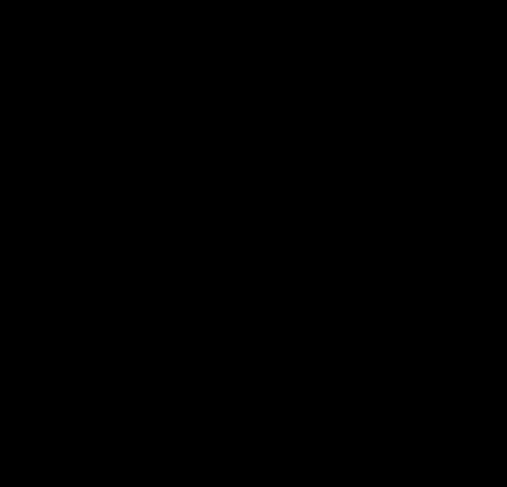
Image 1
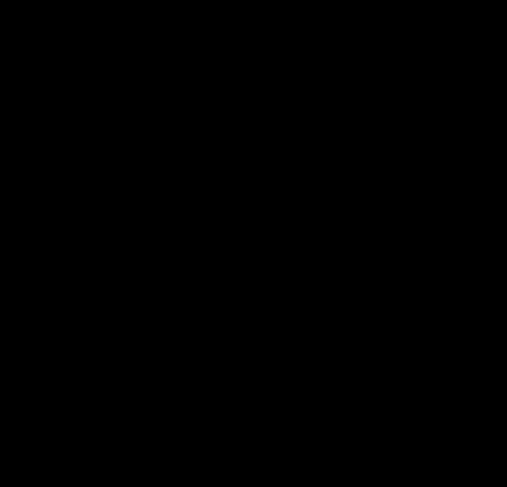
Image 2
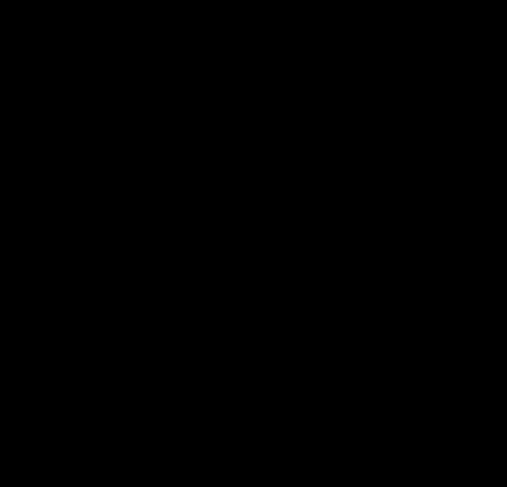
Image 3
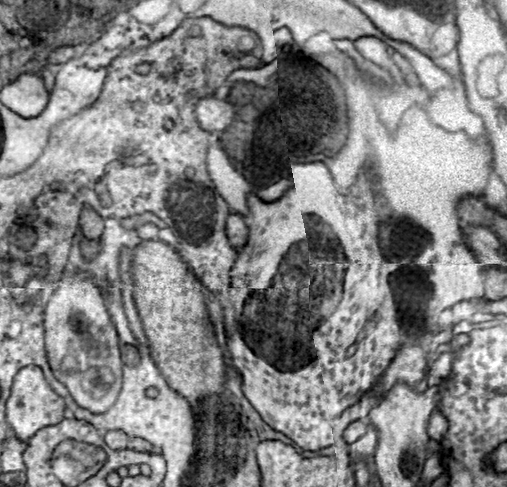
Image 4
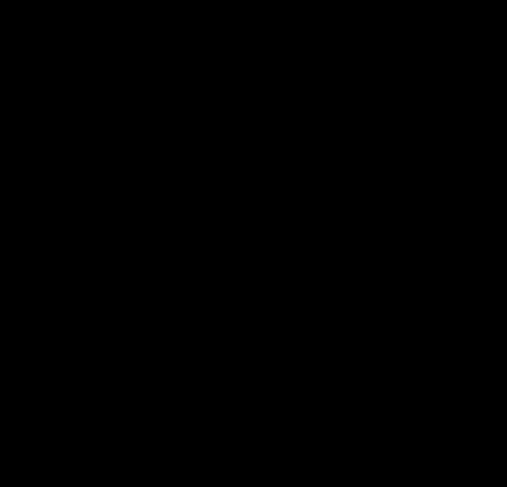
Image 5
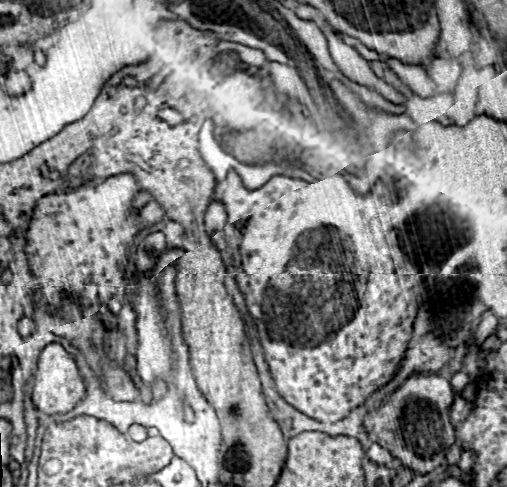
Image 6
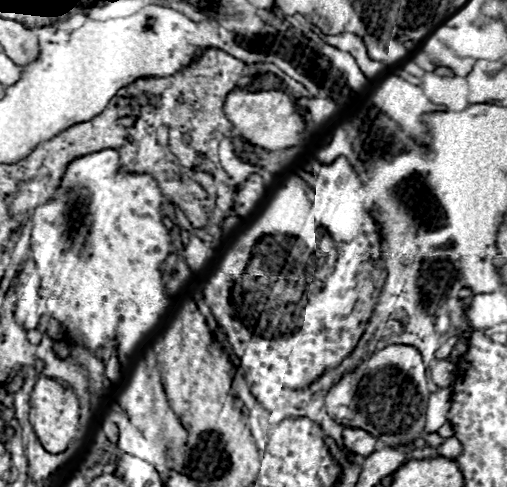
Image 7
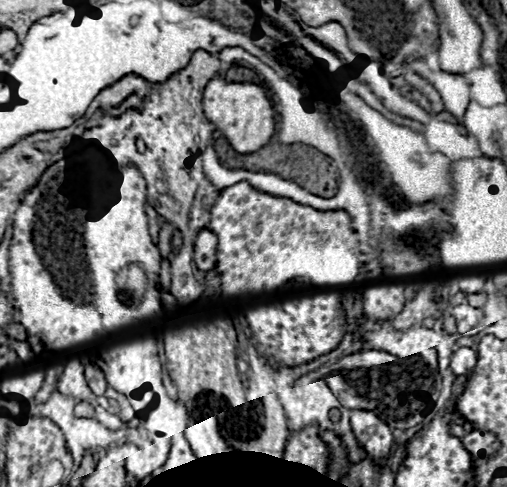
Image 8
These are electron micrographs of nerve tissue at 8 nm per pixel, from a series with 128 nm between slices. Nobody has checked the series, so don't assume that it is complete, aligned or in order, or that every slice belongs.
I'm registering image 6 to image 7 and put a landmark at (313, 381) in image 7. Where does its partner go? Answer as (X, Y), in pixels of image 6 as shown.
(339, 400)

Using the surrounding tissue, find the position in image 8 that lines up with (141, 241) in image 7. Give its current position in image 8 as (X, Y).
(120, 255)

